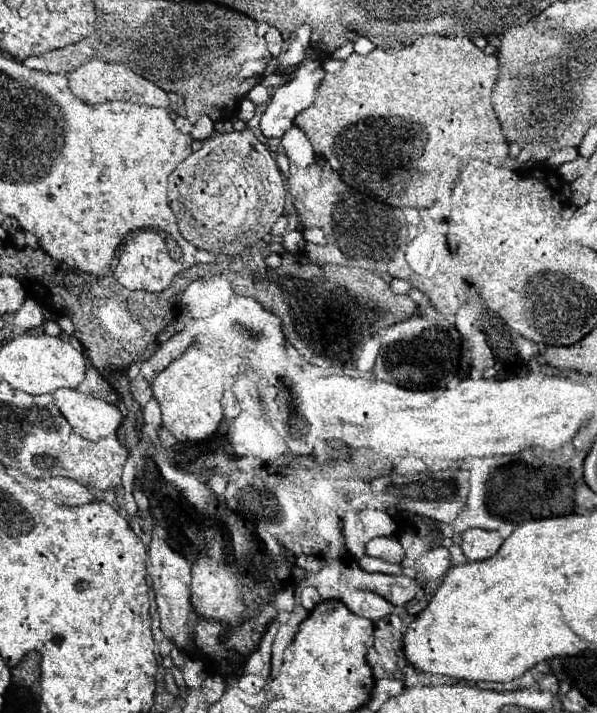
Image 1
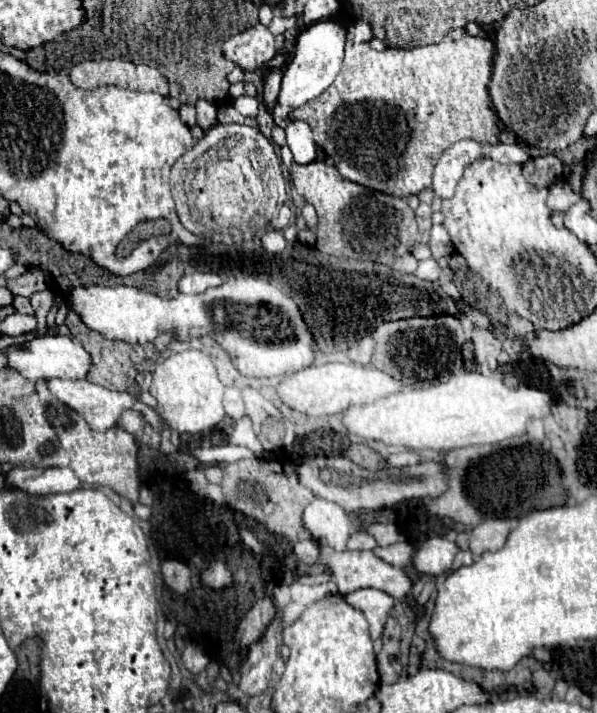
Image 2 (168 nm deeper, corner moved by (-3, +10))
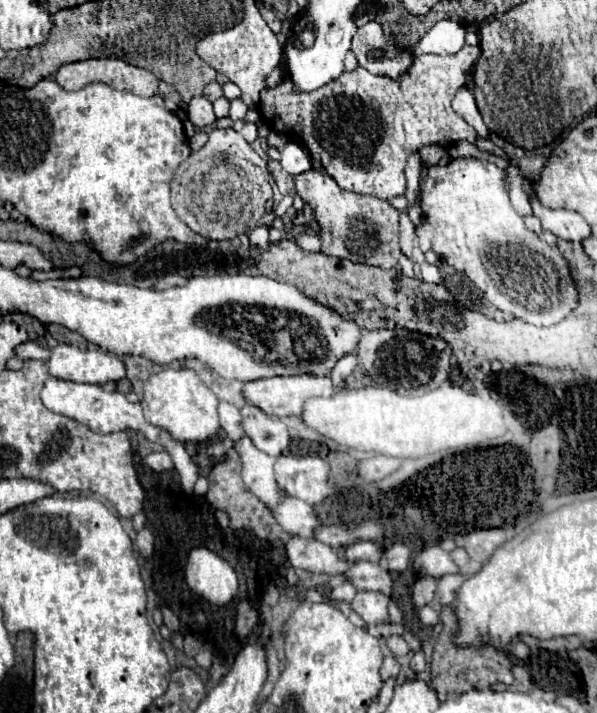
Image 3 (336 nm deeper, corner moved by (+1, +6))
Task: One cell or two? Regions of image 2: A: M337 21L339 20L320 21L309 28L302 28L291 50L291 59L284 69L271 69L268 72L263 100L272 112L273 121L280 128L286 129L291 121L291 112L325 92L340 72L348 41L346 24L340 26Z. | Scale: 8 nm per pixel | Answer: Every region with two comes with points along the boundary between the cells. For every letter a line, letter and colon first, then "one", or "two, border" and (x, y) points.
A: two, border (282, 70), (279, 91), (275, 97), (272, 109)

